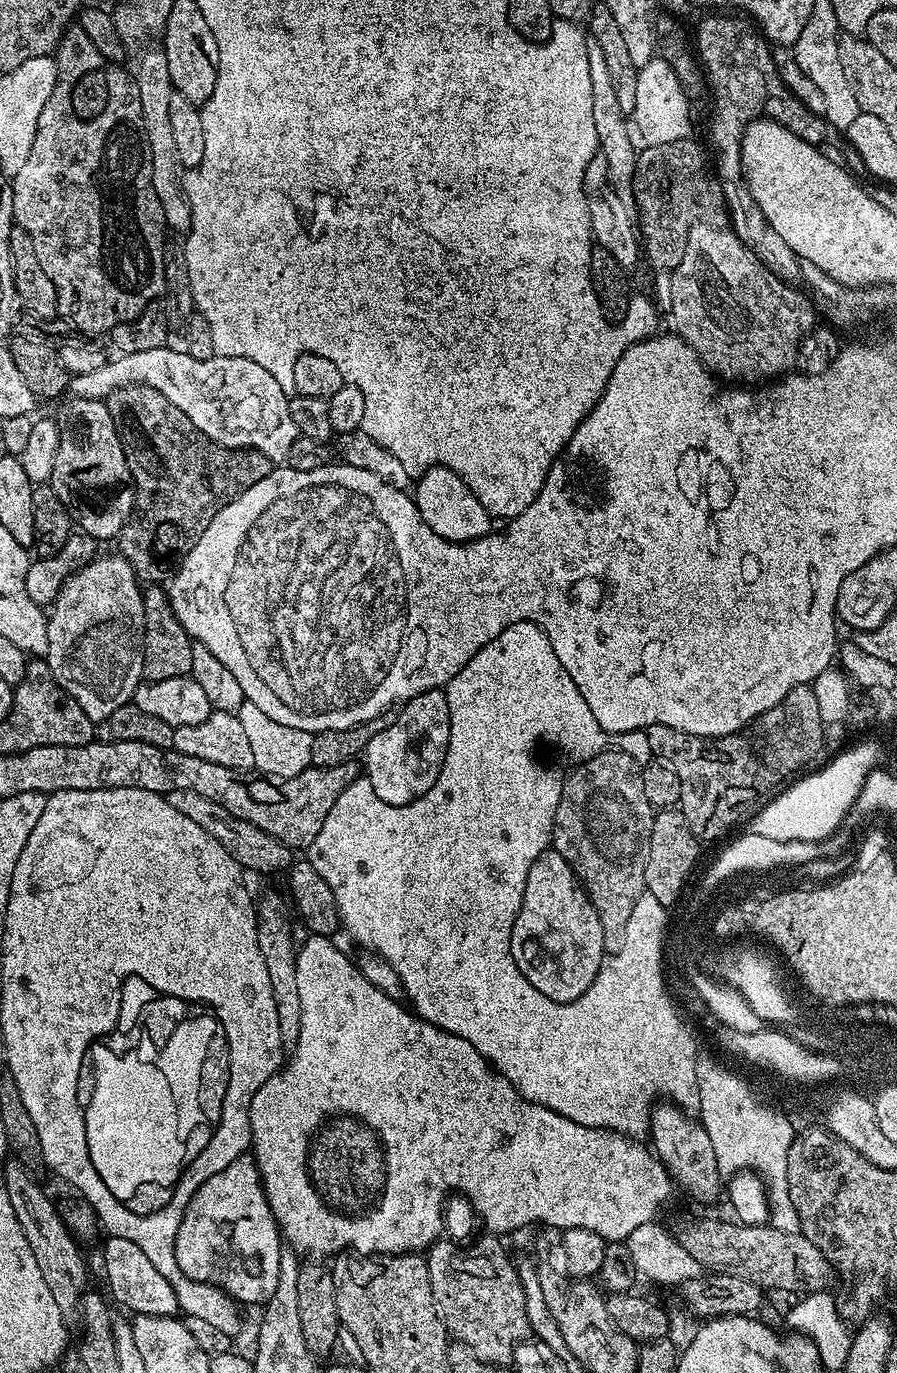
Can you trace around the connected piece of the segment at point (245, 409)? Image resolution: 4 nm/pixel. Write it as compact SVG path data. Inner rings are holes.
M172 346L125 352L115 358L117 360L105 359L104 364L98 366L98 370L90 370L90 374L72 376L71 395L107 401L116 388L145 384L178 406L198 431L215 444L261 452L274 462L283 461L294 438L300 435L298 426L294 426L294 418L290 418L289 393L274 382L274 374L258 366L258 362L250 362L250 358L213 354L199 360L188 350L175 352Z

